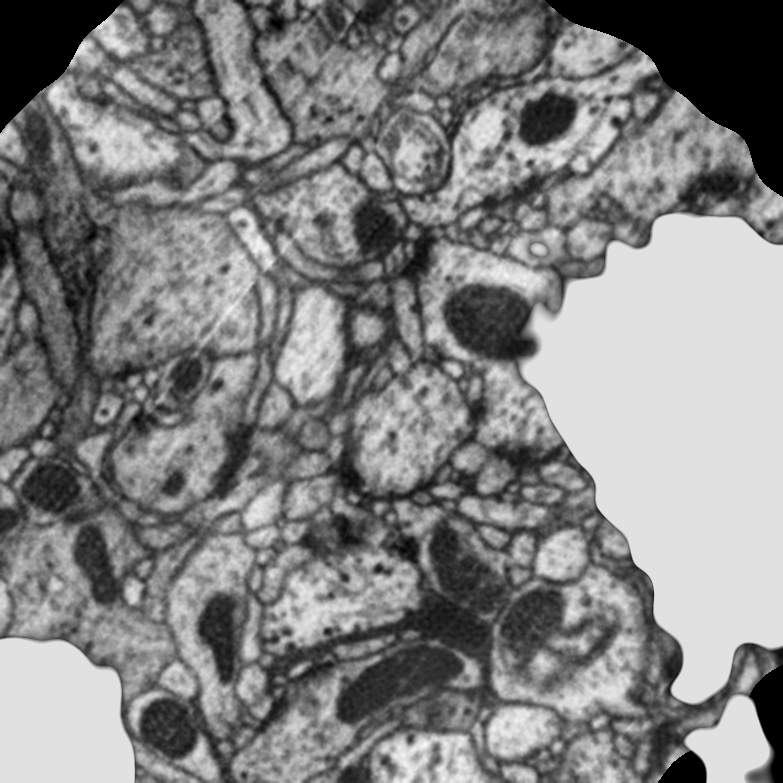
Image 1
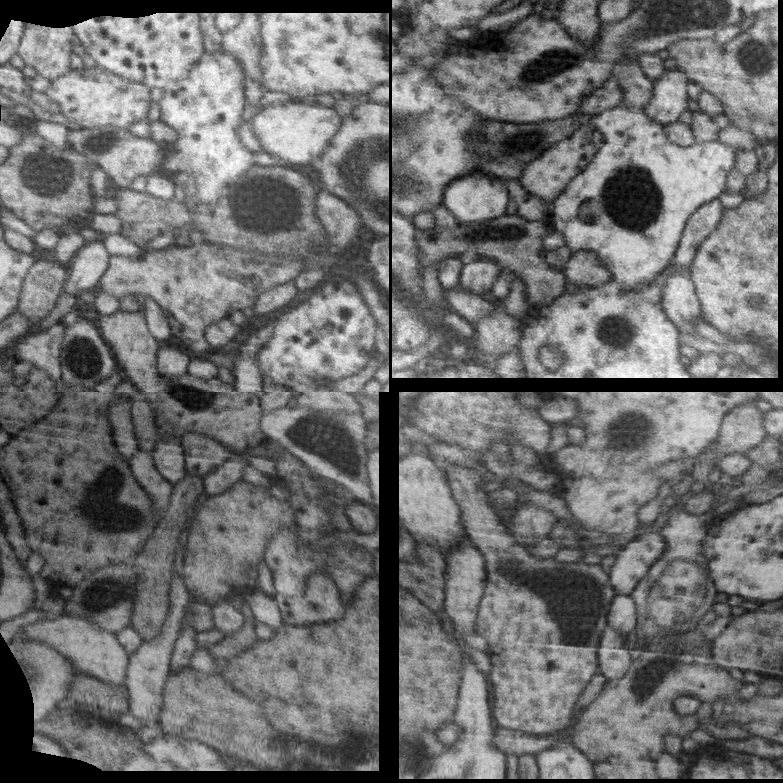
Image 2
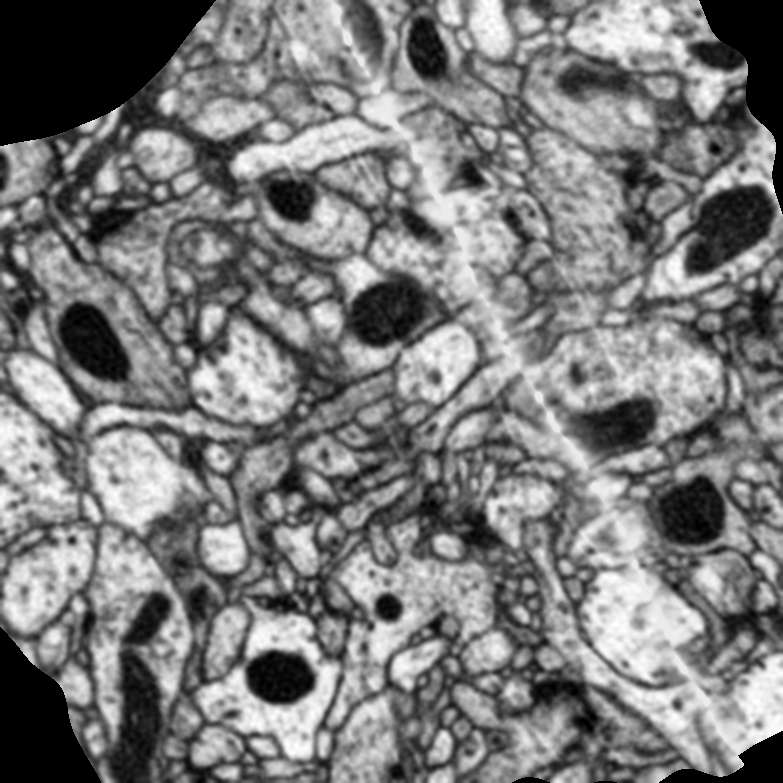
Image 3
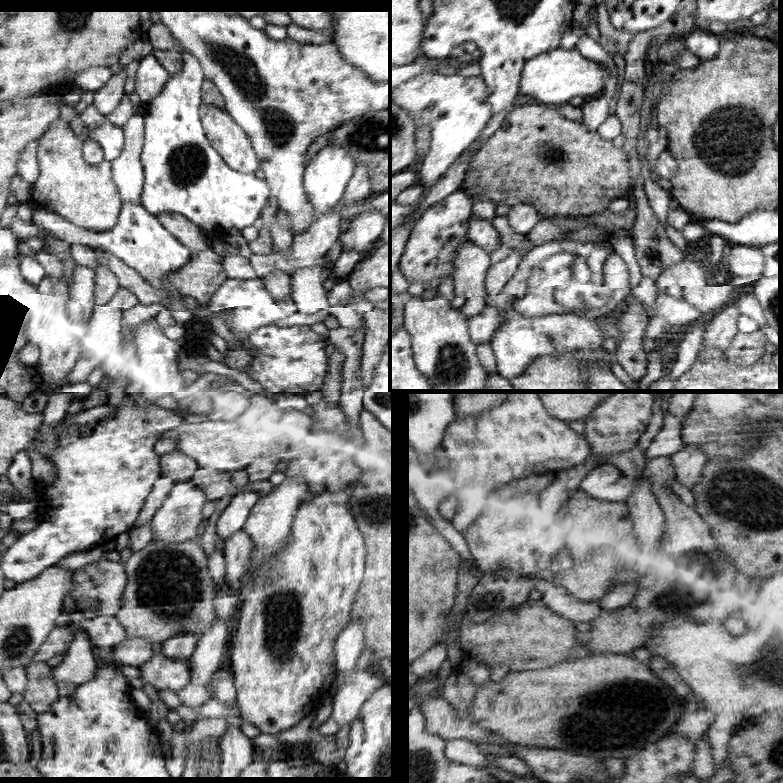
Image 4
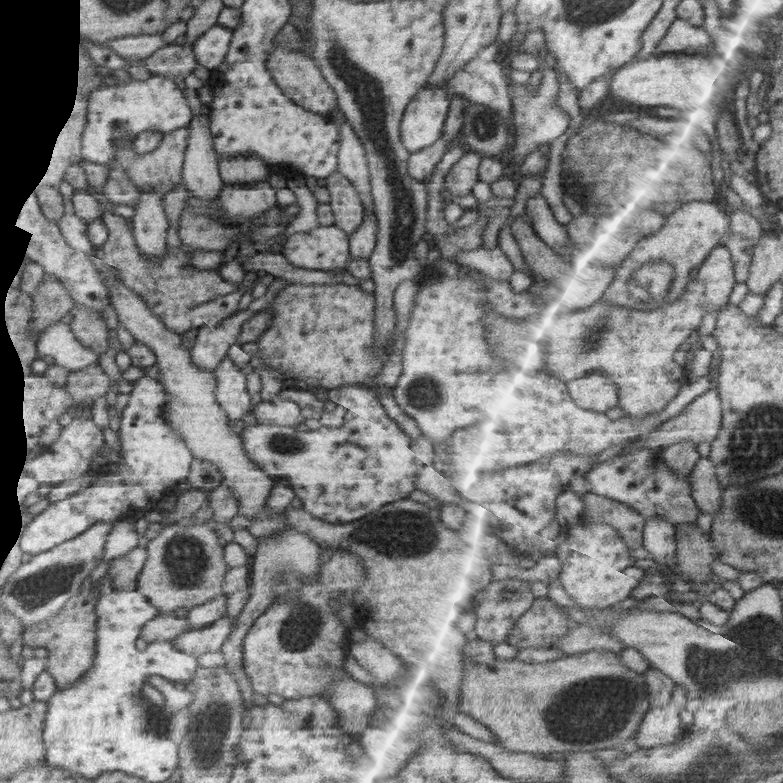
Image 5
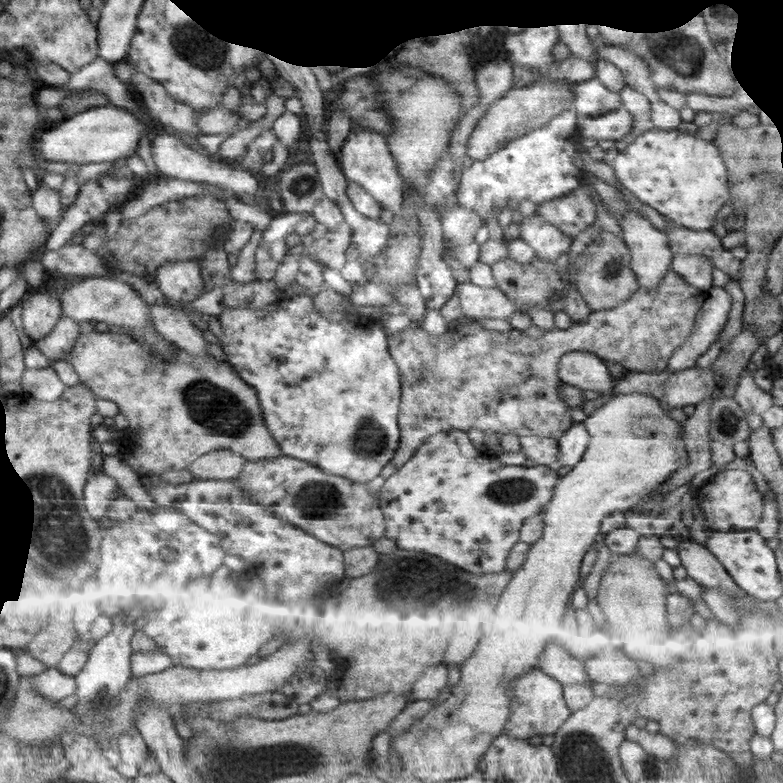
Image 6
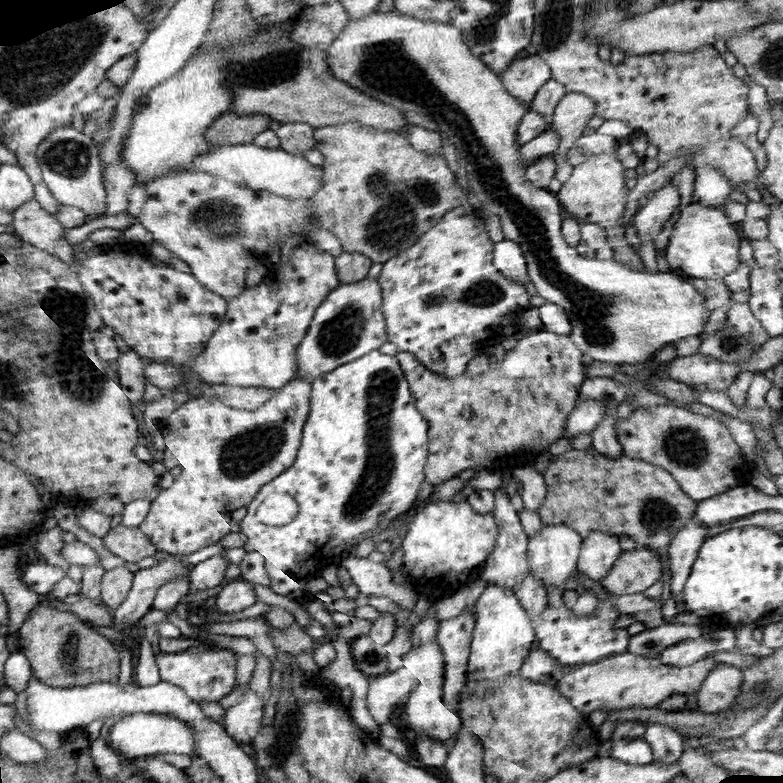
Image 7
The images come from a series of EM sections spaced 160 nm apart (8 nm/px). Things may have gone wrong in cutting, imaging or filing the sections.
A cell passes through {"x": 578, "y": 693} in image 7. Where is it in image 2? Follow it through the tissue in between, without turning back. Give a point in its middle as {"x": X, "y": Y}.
{"x": 544, "y": 176}

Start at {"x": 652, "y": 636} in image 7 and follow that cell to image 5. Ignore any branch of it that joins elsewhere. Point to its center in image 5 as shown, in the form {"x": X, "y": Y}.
{"x": 175, "y": 61}

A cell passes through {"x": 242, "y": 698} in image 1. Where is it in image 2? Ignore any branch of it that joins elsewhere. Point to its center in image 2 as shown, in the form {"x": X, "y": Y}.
{"x": 172, "y": 362}

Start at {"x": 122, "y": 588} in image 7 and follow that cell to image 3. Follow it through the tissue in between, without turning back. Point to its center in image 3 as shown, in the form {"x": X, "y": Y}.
{"x": 164, "y": 156}

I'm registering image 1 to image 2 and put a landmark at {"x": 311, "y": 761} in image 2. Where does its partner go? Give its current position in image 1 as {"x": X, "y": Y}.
{"x": 77, "y": 272}

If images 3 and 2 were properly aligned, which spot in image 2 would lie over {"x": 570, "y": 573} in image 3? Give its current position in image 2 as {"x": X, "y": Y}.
{"x": 704, "y": 514}

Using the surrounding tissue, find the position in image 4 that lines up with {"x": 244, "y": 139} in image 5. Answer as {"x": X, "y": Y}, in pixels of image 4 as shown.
{"x": 171, "y": 178}

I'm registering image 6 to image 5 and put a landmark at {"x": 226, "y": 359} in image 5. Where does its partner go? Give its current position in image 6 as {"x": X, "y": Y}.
{"x": 590, "y": 403}

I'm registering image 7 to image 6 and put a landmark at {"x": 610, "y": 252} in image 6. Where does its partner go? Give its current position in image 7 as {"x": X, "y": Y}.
{"x": 655, "y": 522}

